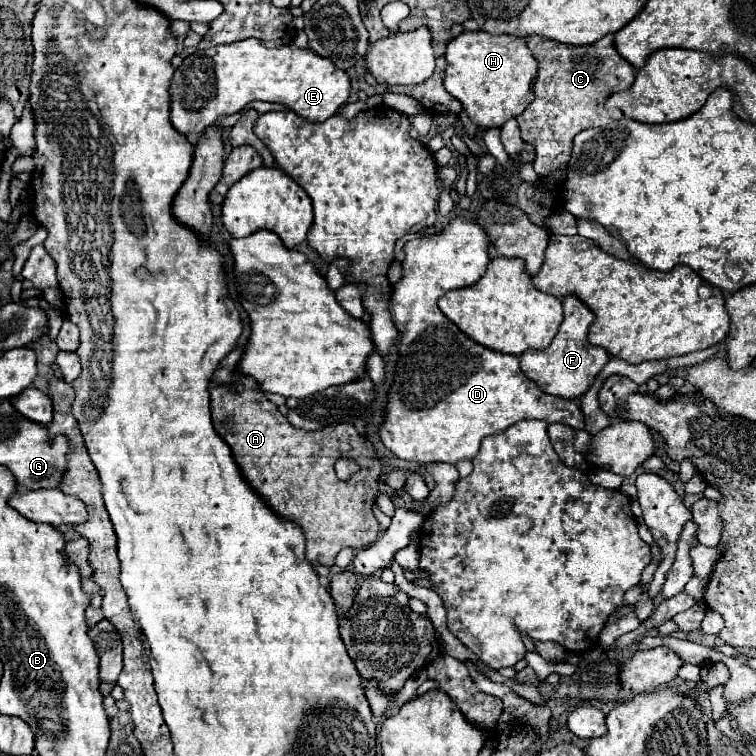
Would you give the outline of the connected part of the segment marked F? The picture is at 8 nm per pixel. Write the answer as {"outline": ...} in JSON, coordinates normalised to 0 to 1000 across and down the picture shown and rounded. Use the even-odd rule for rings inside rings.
{"outline":[[[759,390],[746,393],[743,403],[746,403],[746,422],[741,427],[741,435],[730,456],[722,464],[701,464],[701,467],[693,464],[693,470],[688,472],[688,488],[709,509],[720,512],[725,522],[735,522],[743,528],[765,528],[780,515],[780,509],[786,507],[786,499],[804,480],[807,472],[796,459],[786,459],[775,451],[778,433],[786,425],[786,414]]]}

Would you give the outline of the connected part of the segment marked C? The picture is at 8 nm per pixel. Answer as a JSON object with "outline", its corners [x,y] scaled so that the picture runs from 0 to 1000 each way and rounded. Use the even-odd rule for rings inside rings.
{"outline":[[[712,46],[698,49],[696,57],[712,81],[712,107],[706,112],[709,131],[685,152],[685,168],[690,184],[709,197],[706,226],[720,234],[728,226],[741,226],[751,218],[762,176],[810,160],[810,147],[799,144],[799,136],[810,123],[836,115],[841,91],[815,70],[812,46],[802,46],[775,62],[743,60]]]}

